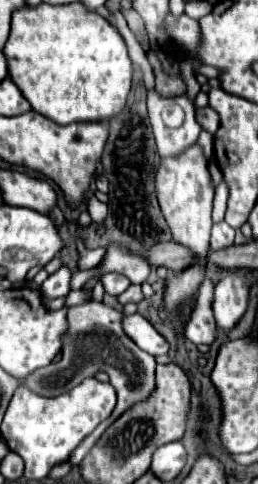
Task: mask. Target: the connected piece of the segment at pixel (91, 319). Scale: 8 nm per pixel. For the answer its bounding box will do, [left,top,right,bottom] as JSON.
[26,303,156,465]

